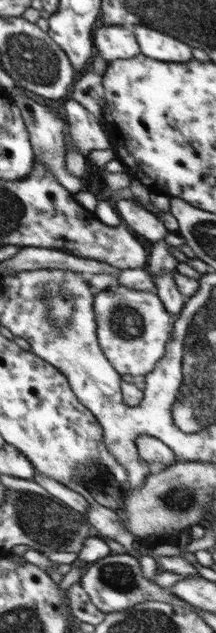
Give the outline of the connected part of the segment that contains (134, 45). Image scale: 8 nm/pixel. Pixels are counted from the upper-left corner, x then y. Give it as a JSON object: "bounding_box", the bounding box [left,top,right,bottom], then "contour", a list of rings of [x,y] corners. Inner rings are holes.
{"bounding_box":[93,24,141,62],"contour":[[[99,24],[93,32],[93,43],[107,62],[134,58],[141,53],[132,26]]]}

